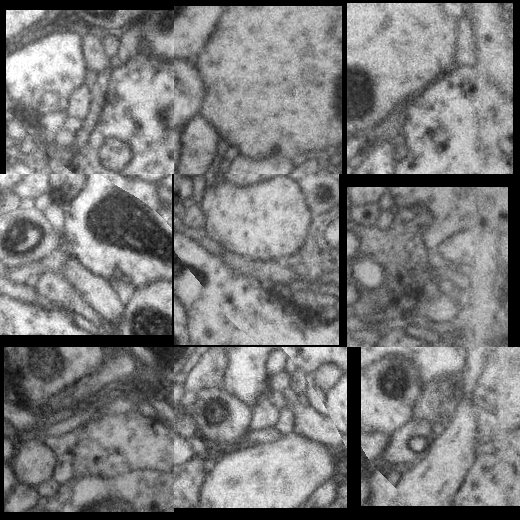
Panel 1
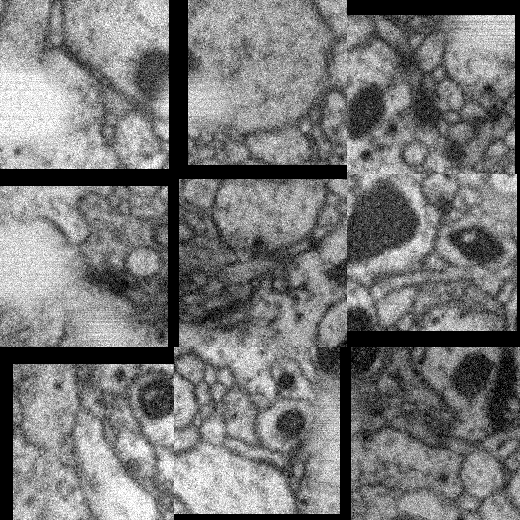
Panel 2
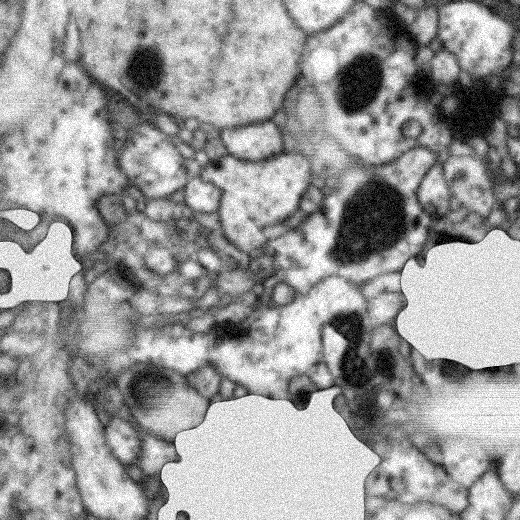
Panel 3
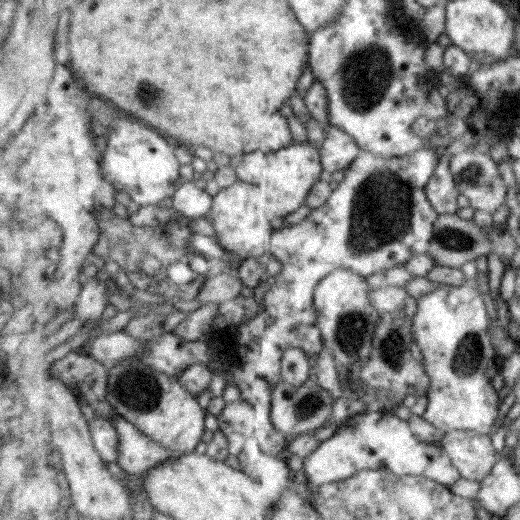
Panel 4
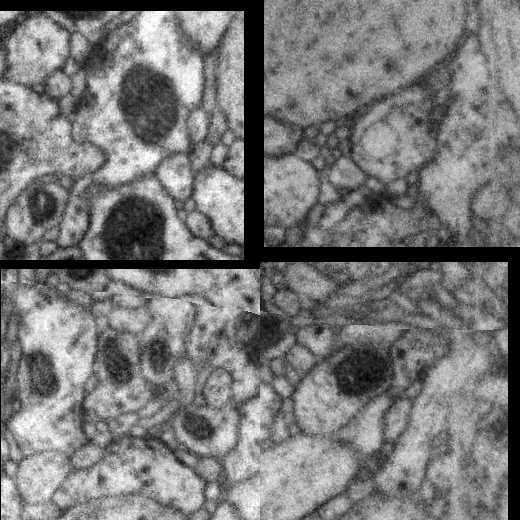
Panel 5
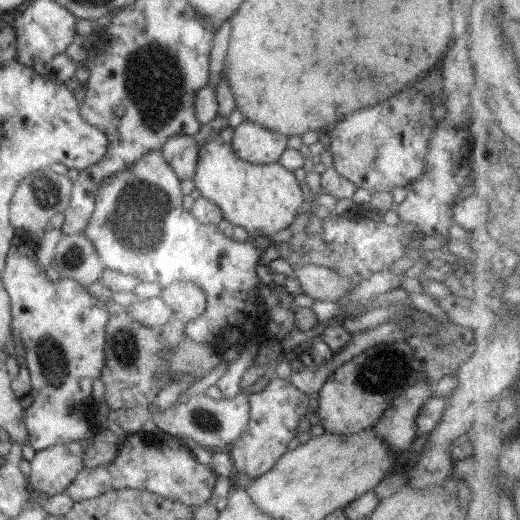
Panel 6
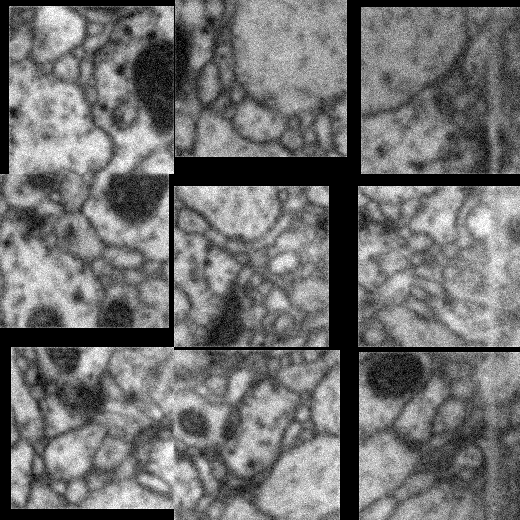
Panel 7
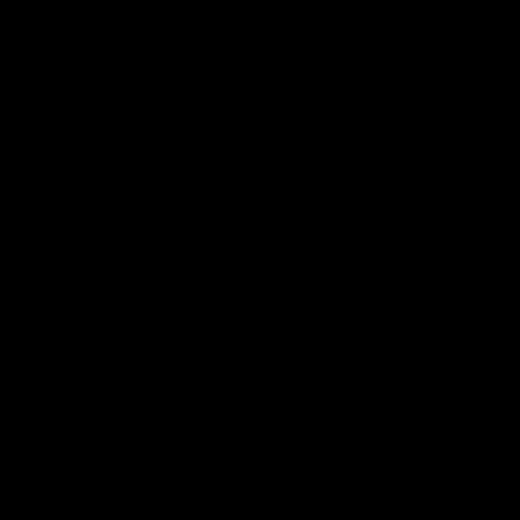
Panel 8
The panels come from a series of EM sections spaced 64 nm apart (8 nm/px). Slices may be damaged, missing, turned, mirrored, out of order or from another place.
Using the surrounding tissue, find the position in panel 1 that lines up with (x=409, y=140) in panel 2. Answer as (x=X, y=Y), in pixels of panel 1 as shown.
(x=120, y=144)

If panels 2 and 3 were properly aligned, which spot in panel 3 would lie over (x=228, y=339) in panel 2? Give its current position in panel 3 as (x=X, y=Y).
(x=232, y=346)

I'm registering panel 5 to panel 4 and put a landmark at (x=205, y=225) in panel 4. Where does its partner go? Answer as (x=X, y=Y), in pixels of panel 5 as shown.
(x=328, y=197)

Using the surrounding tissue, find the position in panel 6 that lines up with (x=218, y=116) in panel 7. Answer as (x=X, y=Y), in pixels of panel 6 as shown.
(x=217, y=133)

